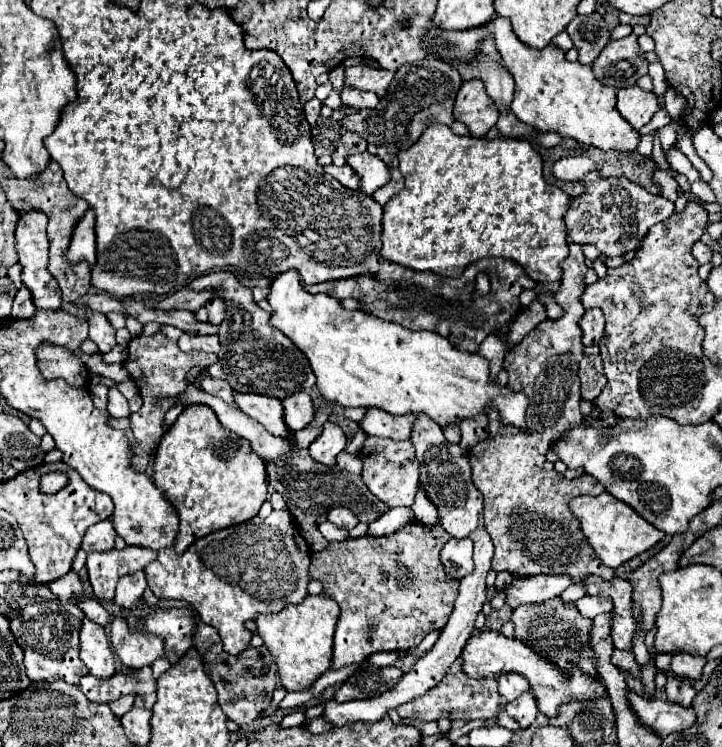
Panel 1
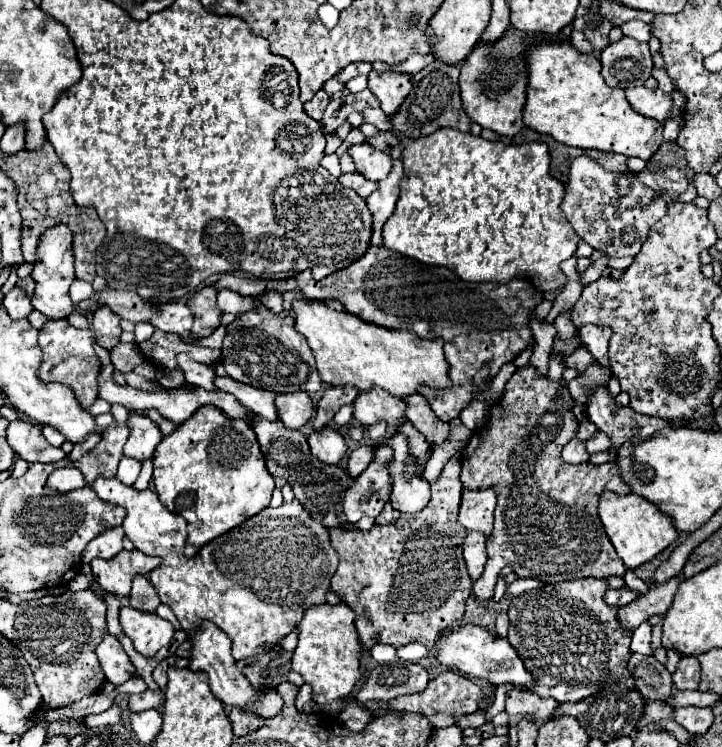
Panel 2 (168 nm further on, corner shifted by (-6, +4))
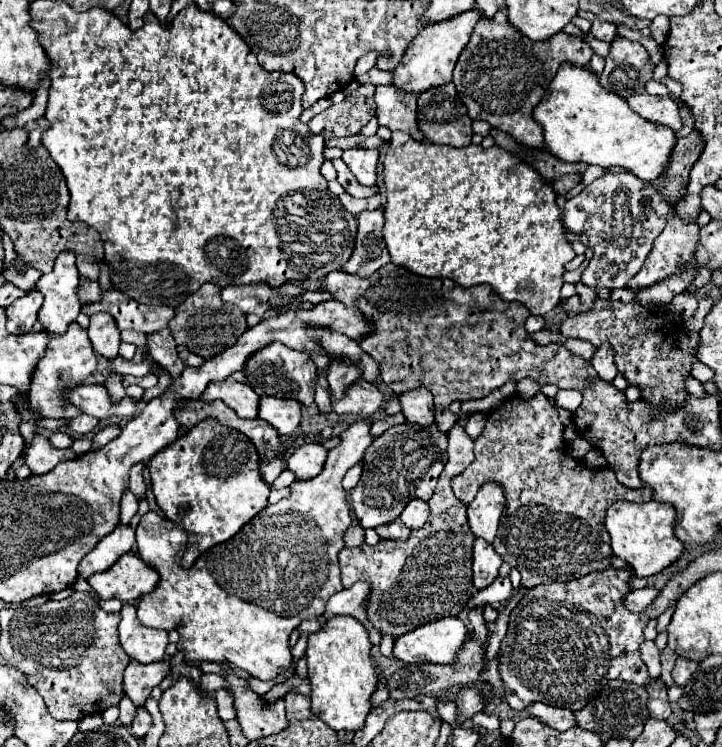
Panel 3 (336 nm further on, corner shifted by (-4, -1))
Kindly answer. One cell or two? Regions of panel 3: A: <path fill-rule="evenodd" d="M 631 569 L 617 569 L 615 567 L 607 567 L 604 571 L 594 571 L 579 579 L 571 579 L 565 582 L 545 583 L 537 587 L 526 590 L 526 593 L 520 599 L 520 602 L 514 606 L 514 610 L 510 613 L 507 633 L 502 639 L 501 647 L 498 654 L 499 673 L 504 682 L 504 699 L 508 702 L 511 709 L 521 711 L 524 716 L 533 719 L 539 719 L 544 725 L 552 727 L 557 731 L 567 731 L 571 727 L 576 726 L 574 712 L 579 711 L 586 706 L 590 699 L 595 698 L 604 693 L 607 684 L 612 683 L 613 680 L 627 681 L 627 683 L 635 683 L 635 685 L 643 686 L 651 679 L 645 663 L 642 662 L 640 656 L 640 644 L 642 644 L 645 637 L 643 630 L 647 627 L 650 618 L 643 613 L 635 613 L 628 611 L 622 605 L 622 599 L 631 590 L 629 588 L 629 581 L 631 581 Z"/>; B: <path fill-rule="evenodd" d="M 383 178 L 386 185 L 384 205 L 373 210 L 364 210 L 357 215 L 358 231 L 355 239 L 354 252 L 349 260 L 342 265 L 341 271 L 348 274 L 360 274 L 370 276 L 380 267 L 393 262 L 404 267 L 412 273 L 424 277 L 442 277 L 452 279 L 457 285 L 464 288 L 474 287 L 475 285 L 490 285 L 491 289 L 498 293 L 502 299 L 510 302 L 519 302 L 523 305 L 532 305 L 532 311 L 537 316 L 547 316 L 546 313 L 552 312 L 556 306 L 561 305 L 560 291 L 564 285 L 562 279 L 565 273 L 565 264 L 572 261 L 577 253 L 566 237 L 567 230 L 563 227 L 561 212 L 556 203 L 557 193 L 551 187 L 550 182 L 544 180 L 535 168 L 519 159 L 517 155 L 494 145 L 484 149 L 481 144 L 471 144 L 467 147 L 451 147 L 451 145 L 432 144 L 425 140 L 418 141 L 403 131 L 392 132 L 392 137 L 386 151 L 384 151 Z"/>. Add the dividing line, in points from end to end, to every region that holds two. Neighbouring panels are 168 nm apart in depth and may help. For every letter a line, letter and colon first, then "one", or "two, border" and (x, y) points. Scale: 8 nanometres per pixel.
A: two, border (520, 710), (532, 702), (540, 701), (553, 706), (567, 708), (573, 712)
B: two, border (384, 205), (382, 237), (391, 261)

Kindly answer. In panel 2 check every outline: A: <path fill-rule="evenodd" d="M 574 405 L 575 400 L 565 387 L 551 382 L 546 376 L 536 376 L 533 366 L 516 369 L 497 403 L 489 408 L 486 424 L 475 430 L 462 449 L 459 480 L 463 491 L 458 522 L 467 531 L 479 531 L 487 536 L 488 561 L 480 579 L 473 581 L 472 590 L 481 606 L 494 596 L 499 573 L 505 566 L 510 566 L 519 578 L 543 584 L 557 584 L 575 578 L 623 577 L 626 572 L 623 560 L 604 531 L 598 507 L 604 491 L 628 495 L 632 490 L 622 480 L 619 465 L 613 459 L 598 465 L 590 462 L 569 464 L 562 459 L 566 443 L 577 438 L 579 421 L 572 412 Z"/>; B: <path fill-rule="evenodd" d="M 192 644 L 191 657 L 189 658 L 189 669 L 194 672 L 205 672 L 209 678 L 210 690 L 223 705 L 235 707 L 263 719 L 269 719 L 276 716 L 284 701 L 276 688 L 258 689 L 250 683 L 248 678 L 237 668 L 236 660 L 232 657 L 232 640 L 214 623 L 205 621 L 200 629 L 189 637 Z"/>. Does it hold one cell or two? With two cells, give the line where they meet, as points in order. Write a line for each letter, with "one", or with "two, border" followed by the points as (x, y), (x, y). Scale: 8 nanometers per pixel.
A: two, border (463, 489), (491, 487), (495, 491), (496, 505), (488, 537)
B: one

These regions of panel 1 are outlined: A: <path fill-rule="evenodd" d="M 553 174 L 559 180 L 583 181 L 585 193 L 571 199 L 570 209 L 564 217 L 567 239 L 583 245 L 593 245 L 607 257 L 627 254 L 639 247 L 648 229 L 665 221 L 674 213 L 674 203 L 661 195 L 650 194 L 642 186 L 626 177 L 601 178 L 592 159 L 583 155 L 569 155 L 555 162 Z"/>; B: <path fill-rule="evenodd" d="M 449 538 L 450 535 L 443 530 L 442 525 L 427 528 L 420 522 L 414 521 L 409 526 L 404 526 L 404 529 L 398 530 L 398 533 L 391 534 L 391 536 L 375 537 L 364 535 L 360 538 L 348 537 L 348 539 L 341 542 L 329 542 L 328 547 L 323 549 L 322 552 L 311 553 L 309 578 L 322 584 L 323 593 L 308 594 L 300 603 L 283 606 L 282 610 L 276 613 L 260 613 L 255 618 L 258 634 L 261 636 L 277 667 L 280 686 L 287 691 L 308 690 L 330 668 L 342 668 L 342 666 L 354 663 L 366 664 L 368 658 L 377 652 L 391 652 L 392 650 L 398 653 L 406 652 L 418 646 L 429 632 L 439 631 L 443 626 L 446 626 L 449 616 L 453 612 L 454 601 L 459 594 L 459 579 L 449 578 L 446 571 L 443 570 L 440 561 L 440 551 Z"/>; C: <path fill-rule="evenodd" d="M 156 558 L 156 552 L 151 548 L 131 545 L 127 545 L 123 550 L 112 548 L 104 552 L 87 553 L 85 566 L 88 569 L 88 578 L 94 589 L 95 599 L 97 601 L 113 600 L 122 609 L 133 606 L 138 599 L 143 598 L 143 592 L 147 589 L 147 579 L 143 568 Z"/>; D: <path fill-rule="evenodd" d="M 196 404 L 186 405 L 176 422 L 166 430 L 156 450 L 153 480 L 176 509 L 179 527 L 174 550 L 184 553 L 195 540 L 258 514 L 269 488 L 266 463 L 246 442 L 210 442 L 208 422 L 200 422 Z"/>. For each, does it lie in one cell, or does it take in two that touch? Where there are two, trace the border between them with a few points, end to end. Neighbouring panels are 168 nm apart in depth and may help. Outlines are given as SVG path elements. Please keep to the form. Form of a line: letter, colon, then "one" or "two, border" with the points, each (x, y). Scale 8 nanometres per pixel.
A: one
B: two, border (322, 593), (329, 595), (339, 608), (339, 616), (332, 638), (330, 667)
C: two, border (142, 570), (137, 569), (124, 575), (117, 582), (113, 599)
D: one

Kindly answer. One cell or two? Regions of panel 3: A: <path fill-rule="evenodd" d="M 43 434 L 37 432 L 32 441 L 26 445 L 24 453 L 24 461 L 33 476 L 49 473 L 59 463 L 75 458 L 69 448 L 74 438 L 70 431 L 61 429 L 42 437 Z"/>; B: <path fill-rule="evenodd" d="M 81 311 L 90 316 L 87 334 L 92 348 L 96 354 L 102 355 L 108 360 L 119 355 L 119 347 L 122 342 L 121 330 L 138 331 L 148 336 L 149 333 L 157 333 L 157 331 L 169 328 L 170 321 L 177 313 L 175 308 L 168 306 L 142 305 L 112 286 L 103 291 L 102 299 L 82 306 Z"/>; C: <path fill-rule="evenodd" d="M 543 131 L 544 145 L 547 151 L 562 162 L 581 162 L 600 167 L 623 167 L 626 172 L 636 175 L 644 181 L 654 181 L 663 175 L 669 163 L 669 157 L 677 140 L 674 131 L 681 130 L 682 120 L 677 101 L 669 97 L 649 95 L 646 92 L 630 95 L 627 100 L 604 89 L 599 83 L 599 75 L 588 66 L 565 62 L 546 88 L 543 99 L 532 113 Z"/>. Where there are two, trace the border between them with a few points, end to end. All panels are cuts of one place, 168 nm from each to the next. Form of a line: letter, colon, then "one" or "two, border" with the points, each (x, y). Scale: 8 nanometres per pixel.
A: two, border (48, 435), (47, 437), (51, 444), (61, 449), (69, 448)
B: two, border (90, 316), (95, 312), (105, 311), (121, 329)
C: two, border (627, 100), (627, 103), (647, 120), (666, 124), (674, 130)

